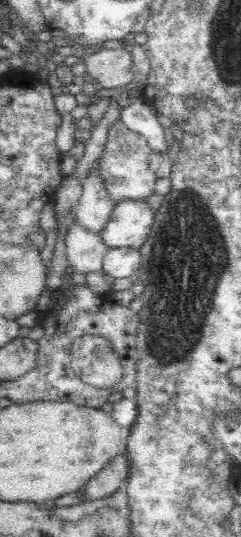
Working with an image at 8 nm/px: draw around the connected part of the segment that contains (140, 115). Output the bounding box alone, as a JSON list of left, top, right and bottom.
[119,96,168,153]

